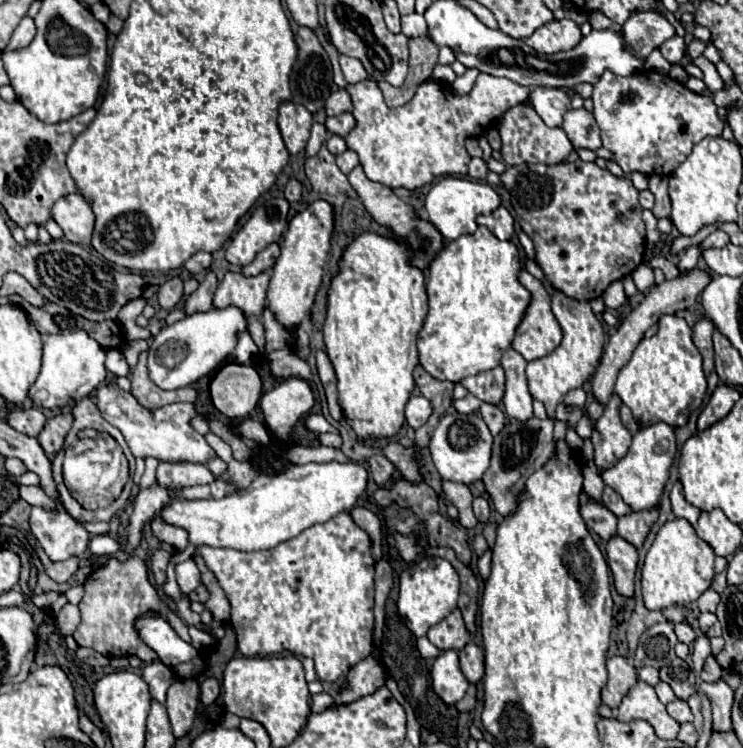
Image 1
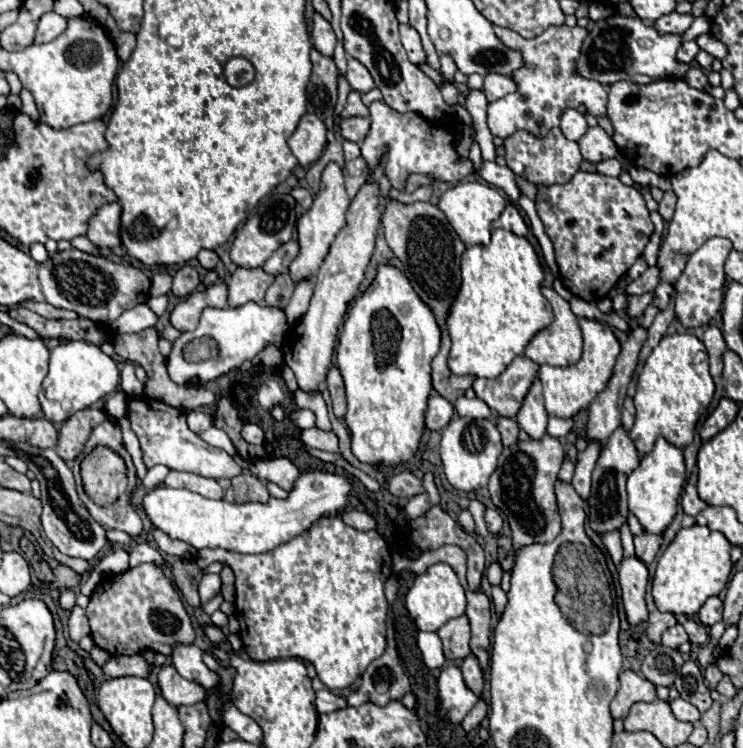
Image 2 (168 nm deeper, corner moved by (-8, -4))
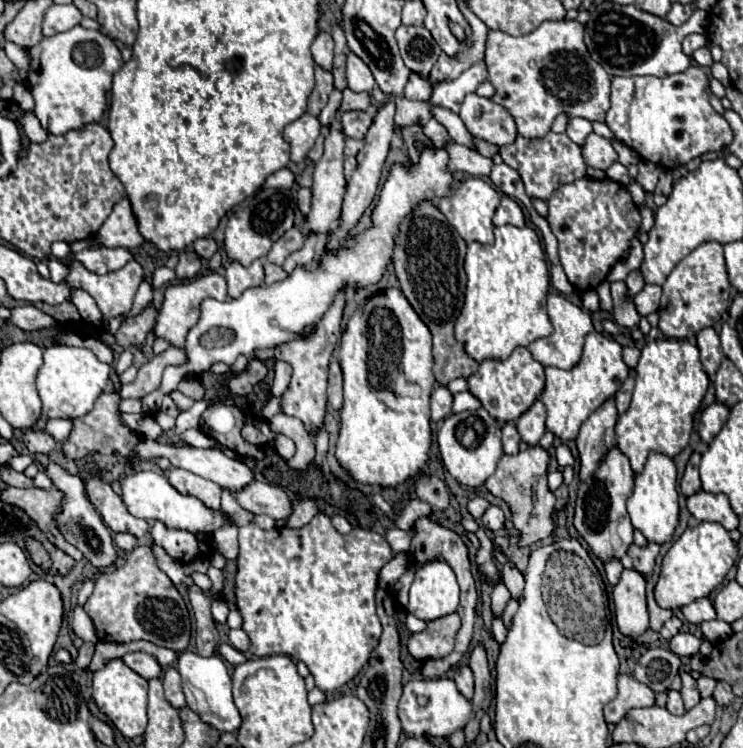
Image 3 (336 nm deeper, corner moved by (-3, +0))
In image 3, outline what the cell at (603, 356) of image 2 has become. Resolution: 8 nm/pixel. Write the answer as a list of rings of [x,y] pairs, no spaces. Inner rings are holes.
[[[591,332],[585,338],[585,348],[579,364],[571,370],[545,368],[547,384],[541,394],[541,402],[547,408],[547,428],[563,442],[575,440],[581,424],[615,392],[621,388],[629,374],[627,364],[621,358],[621,346],[607,334]]]

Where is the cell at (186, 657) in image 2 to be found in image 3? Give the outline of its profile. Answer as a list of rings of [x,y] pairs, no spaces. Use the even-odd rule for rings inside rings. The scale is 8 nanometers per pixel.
[[[187,650],[187,652],[179,654],[179,658],[177,658],[177,672],[183,678],[183,692],[185,692],[187,706],[193,712],[197,712],[203,722],[211,724],[213,728],[217,728],[221,732],[235,732],[241,726],[239,710],[233,704],[231,675],[225,662],[219,656],[203,658],[203,656]],[[199,698],[207,700],[207,706],[209,706],[207,712],[201,712],[201,700]]]

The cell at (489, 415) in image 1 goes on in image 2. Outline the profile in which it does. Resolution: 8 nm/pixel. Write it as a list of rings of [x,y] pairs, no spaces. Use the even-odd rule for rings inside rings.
[[[496,414],[496,426],[498,426],[500,434],[502,434],[502,444],[504,446],[516,444],[516,440],[518,440],[518,424],[516,424],[516,420]]]

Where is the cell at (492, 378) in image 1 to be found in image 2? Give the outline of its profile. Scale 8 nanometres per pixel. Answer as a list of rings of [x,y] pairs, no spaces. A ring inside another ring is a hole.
[[[516,356],[514,362],[500,376],[476,378],[474,392],[480,400],[484,400],[490,406],[490,410],[506,418],[516,418],[518,408],[526,396],[526,388],[530,388],[536,374],[536,362],[524,356]]]

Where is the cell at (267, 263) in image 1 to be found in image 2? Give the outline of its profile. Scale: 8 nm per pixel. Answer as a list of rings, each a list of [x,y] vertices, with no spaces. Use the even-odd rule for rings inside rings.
[[[290,240],[290,242],[282,244],[282,246],[266,260],[266,264],[262,266],[262,270],[268,272],[268,274],[274,274],[274,276],[284,274],[284,272],[288,272],[288,264],[296,258],[296,254],[298,254],[298,242]]]

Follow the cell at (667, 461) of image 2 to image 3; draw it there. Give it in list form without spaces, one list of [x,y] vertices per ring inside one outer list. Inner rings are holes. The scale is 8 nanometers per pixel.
[[[649,454],[645,470],[635,476],[635,490],[627,500],[627,512],[631,524],[639,530],[649,542],[665,544],[673,538],[675,526],[679,524],[679,494],[677,494],[677,468],[671,458],[663,454]]]

